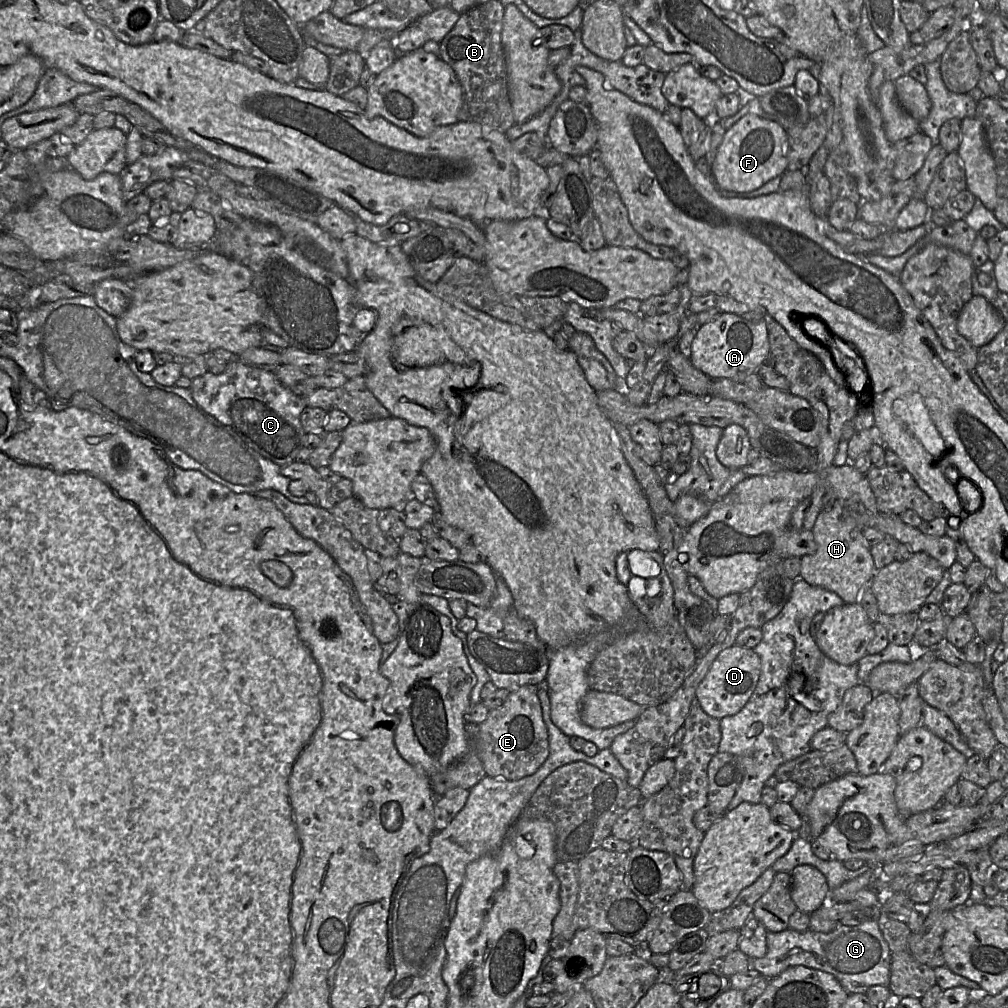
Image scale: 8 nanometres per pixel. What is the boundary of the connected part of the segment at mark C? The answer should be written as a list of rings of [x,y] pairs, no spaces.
[[[234,358],[225,371],[221,374],[206,372],[192,380],[191,393],[194,401],[208,414],[220,423],[230,427],[250,448],[271,460],[279,466],[287,465],[295,461],[295,458],[303,445],[303,430],[300,416],[307,407],[305,397],[293,393],[285,387],[276,377],[273,371],[267,371],[242,363]]]

